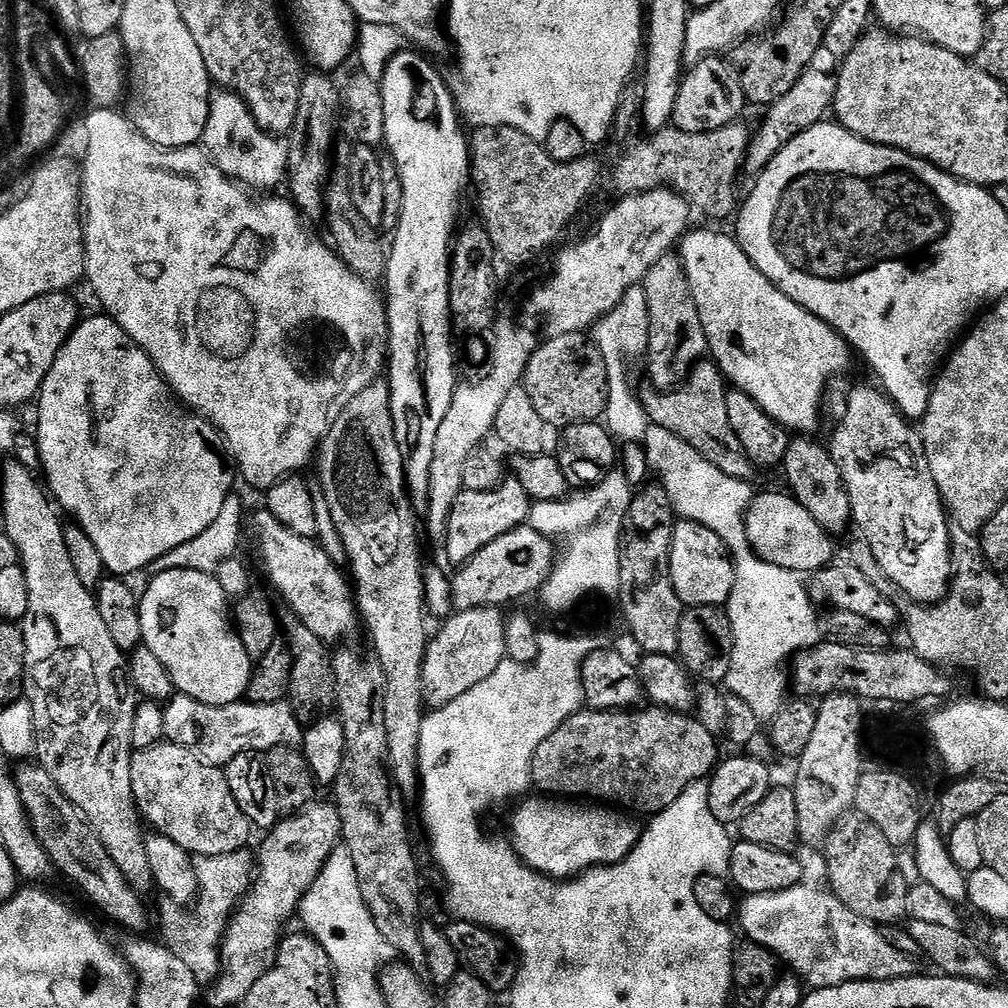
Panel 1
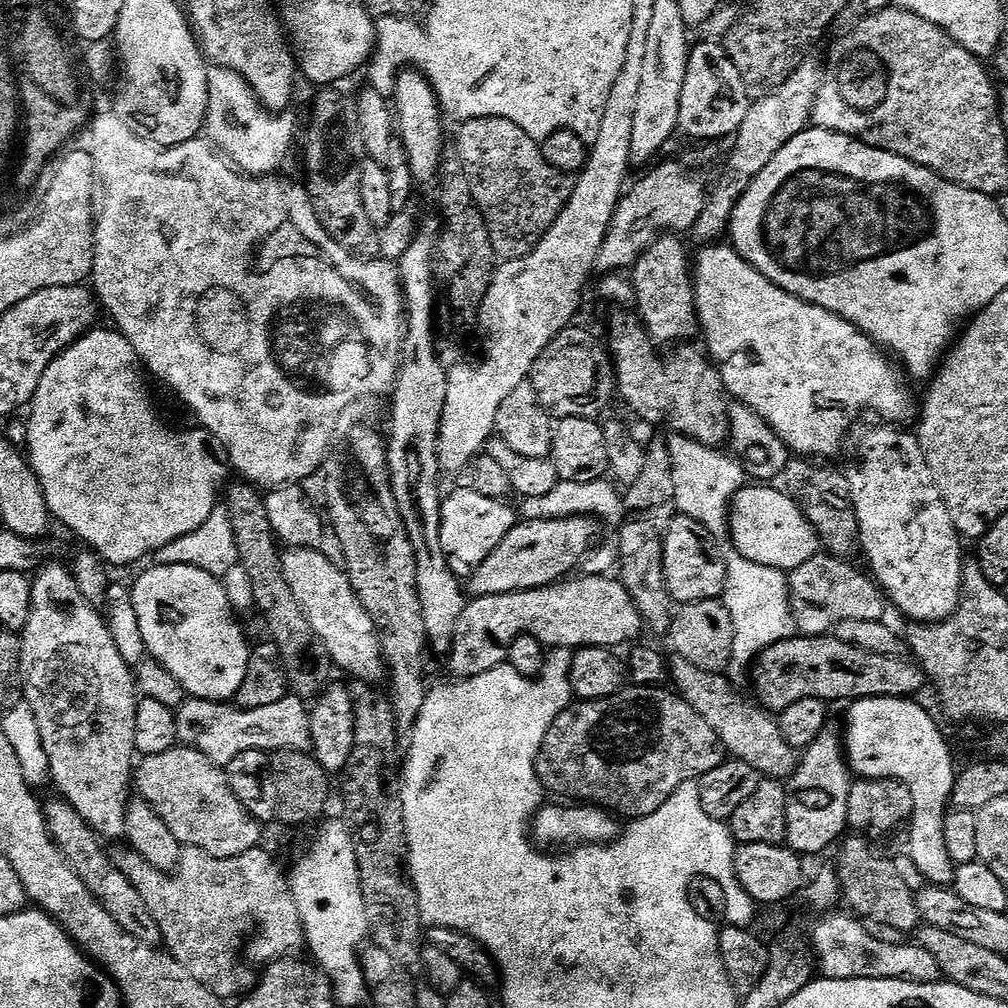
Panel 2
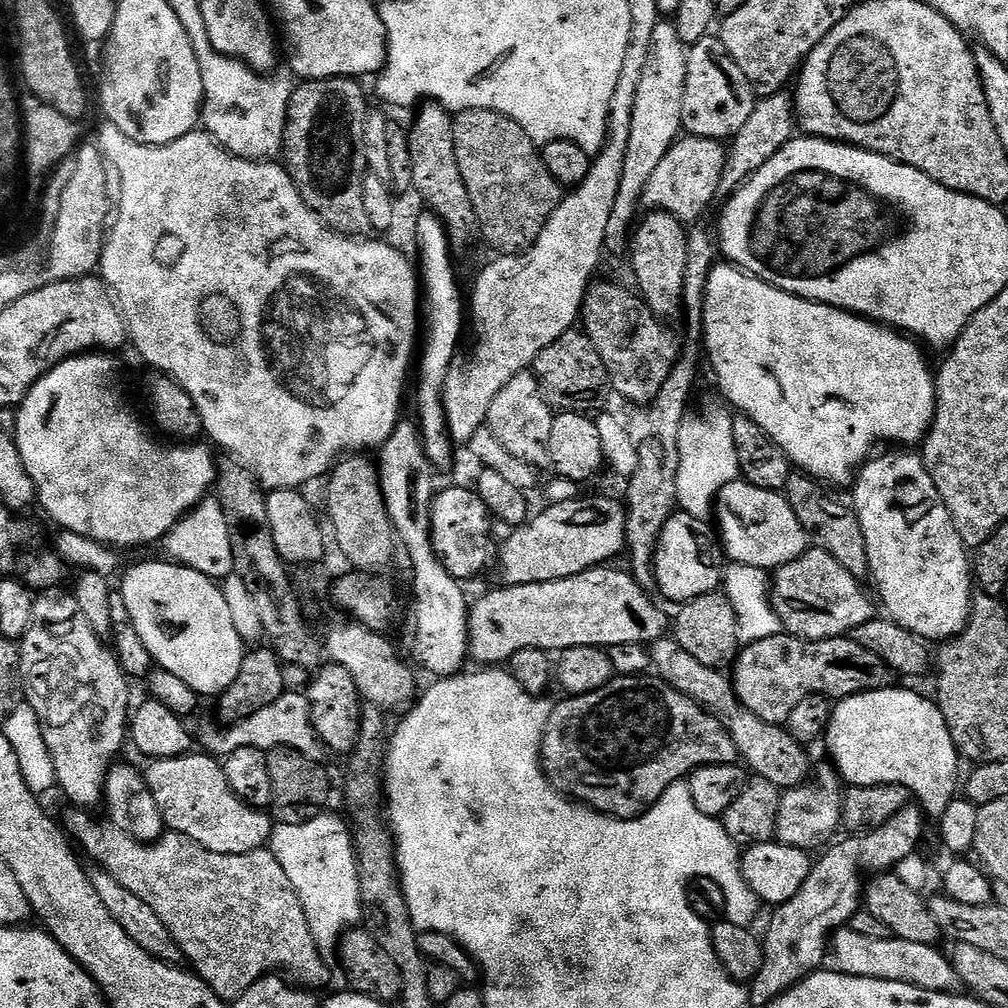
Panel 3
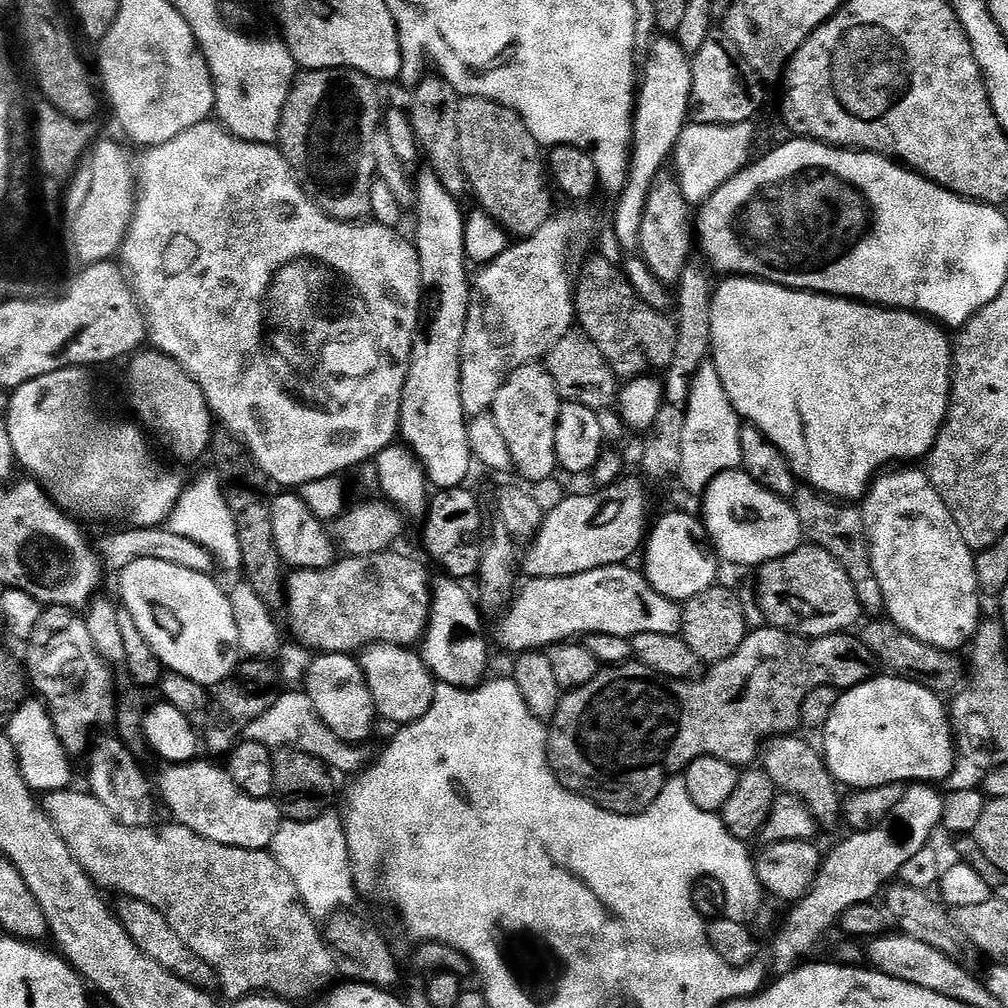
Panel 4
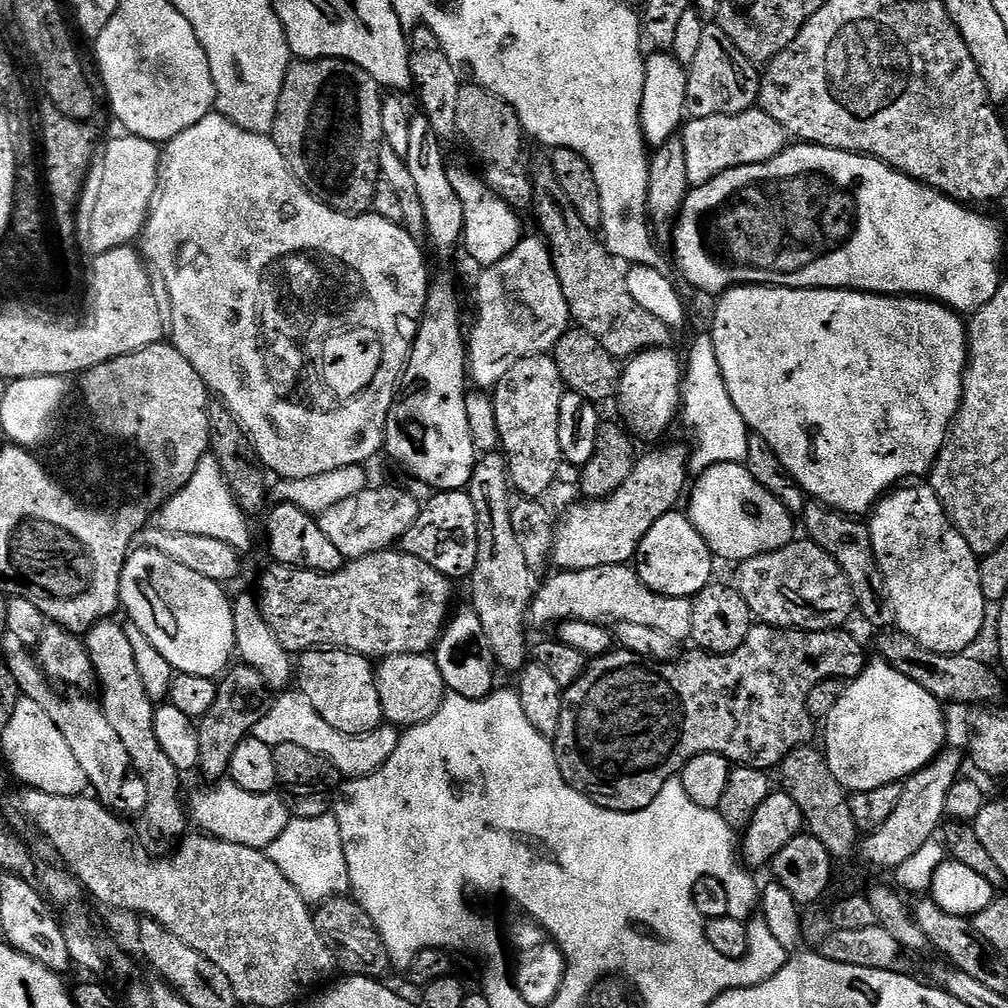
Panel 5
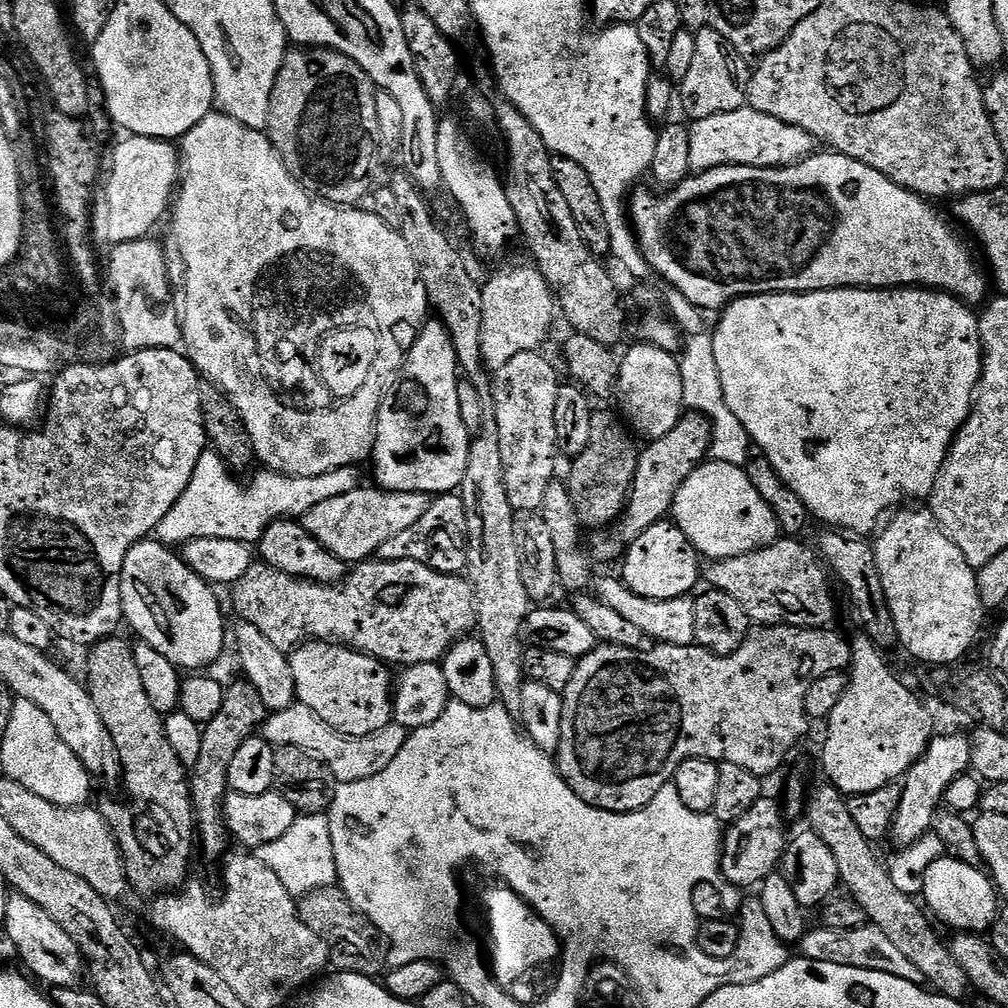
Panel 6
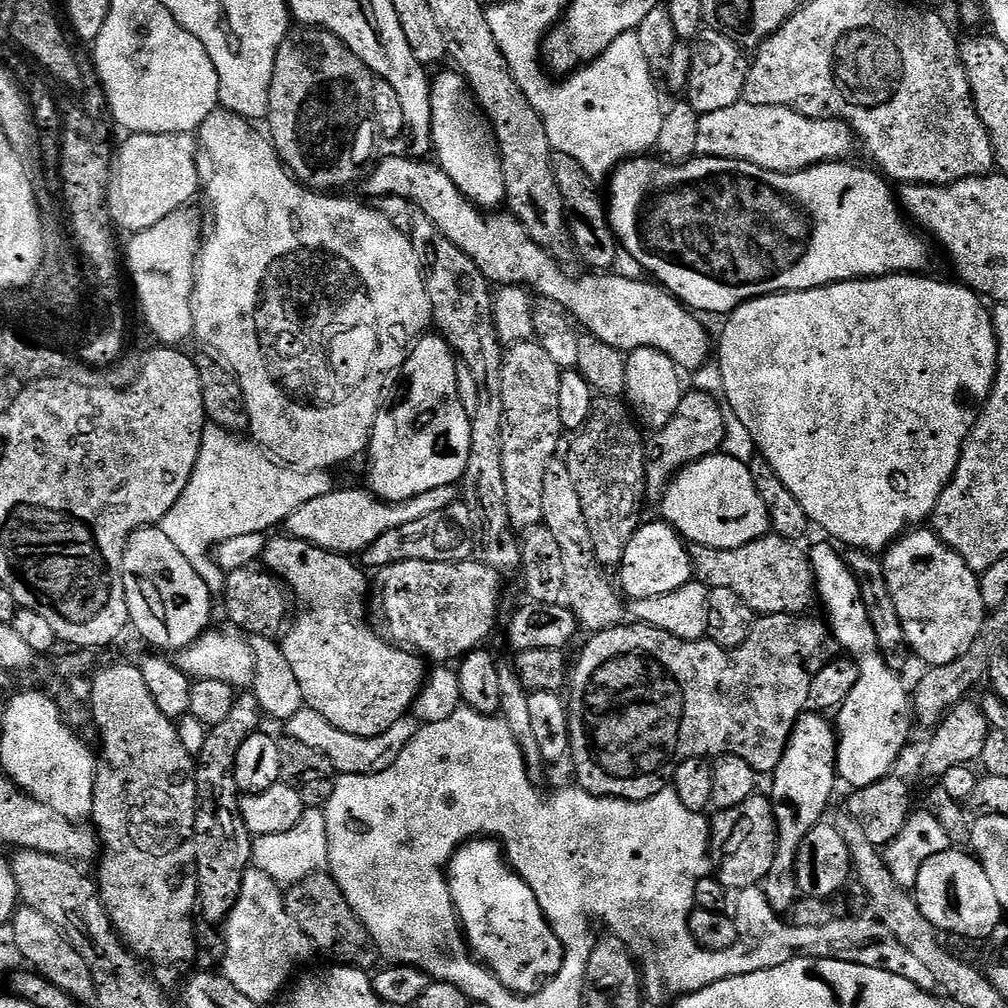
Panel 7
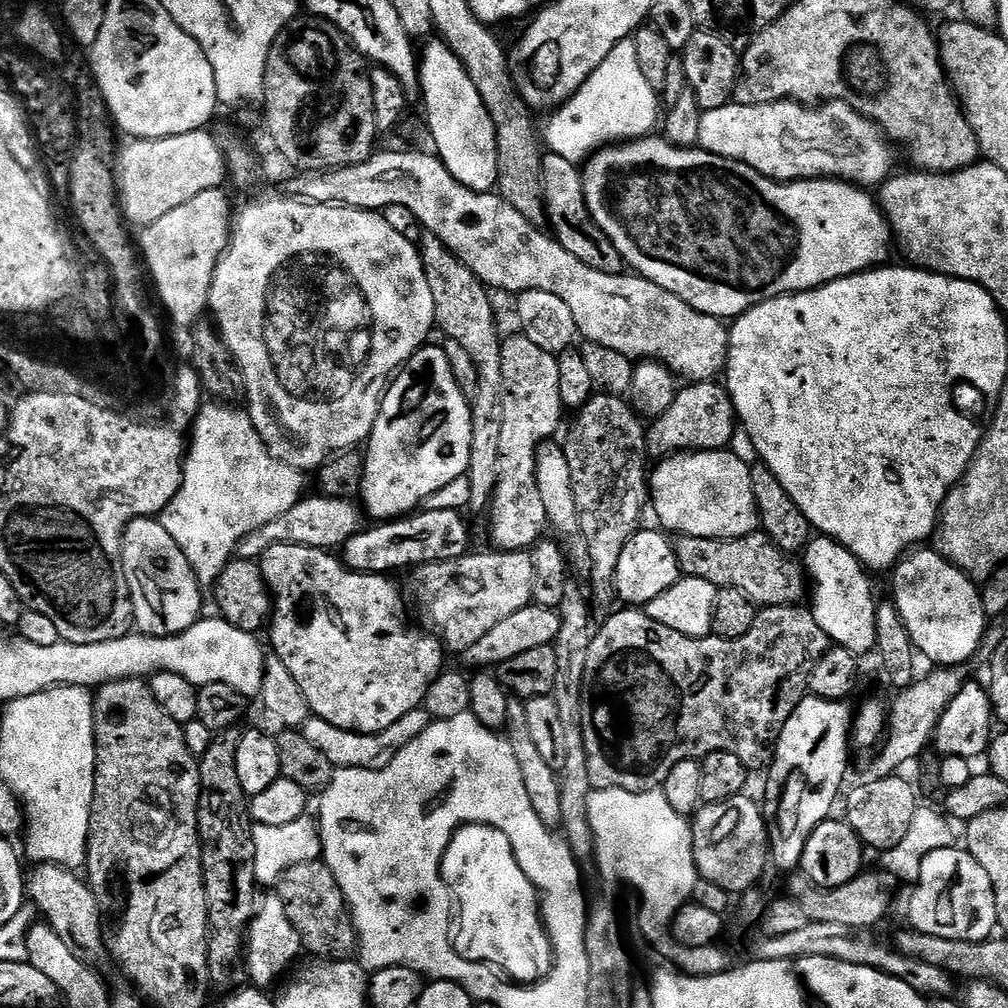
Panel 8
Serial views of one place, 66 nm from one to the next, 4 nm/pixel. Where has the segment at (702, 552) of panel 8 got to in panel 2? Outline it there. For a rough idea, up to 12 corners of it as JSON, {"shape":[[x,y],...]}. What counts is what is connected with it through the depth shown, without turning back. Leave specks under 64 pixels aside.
{"shape":[[818,554],[788,576],[797,629],[884,620],[886,597],[847,559]]}

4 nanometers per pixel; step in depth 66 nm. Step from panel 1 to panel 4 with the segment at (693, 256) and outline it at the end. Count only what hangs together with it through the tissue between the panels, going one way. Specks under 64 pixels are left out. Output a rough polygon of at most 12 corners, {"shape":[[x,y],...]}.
{"shape":[[766,280],[711,363],[797,481],[856,502],[948,417],[935,320]]}

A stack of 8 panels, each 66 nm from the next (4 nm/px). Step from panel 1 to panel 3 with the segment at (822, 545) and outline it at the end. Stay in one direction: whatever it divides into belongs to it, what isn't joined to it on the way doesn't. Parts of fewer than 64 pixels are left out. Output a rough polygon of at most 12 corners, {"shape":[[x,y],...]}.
{"shape":[[743,478],[714,516],[729,561],[775,570],[810,547],[788,497]]}

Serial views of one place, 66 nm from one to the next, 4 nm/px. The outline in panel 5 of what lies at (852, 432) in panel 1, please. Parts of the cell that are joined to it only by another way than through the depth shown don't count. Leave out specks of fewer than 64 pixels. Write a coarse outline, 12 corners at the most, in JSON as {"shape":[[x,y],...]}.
{"shape":[[924,482],[867,521],[895,627],[934,654],[979,638],[980,560]]}

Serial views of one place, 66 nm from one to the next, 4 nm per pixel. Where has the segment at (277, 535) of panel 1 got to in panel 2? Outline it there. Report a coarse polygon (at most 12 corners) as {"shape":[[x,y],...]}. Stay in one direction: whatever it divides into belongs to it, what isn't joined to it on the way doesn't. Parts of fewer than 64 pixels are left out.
{"shape":[[314,548],[280,557],[333,665],[385,679],[376,624],[347,571]]}

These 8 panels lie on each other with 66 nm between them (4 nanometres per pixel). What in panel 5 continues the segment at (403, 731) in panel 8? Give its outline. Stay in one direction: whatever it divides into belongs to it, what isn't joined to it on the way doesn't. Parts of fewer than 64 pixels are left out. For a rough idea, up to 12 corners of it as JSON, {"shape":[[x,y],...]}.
{"shape":[[300,691],[277,695],[250,734],[302,746],[341,777],[374,774],[398,750],[385,722],[342,734]]}

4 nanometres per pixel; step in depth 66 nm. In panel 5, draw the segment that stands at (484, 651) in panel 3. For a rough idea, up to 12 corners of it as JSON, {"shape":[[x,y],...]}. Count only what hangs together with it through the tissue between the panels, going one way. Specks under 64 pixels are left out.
{"shape":[[635,567],[560,570],[531,623],[650,626],[692,635],[691,599],[650,590]]}

